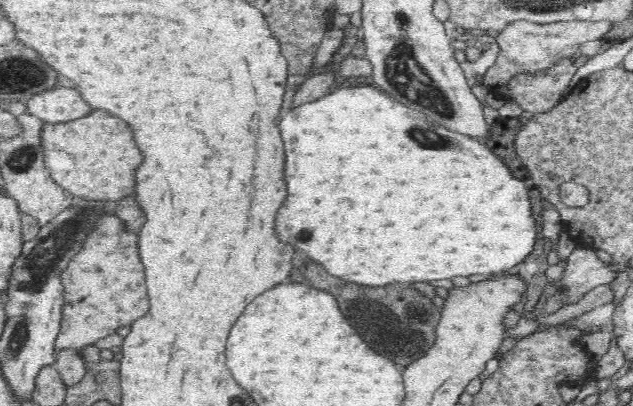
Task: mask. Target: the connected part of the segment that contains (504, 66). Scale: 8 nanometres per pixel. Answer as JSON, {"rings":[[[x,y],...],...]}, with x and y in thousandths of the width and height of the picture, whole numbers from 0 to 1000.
{"rings":[[[921,42],[859,57],[829,47],[809,49],[785,89],[790,123],[782,153],[763,177],[763,222],[801,209],[818,185],[845,185],[870,170],[888,145],[907,138],[918,106],[949,94],[962,74],[962,59],[962,52],[953,47],[934,49]]]}

